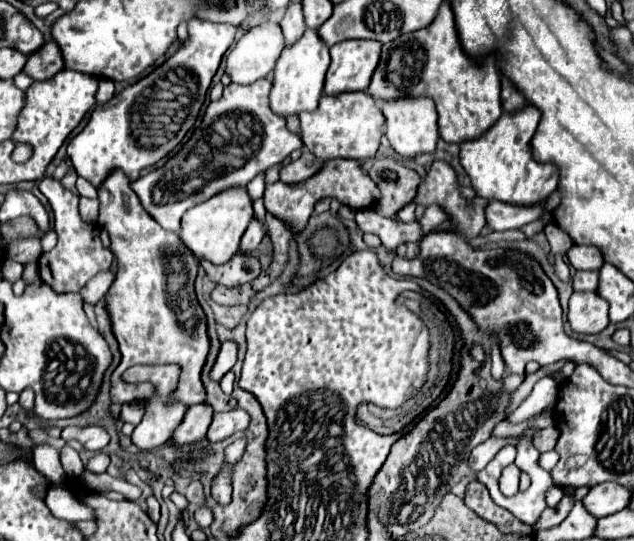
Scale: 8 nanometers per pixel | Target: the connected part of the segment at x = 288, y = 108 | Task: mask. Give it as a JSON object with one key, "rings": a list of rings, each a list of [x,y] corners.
{"rings":[[[306,29],[304,35],[294,43],[284,47],[276,61],[274,83],[270,93],[270,107],[278,115],[298,115],[300,111],[314,111],[324,89],[324,75],[330,65],[328,47],[322,43],[320,35],[314,29]]]}

